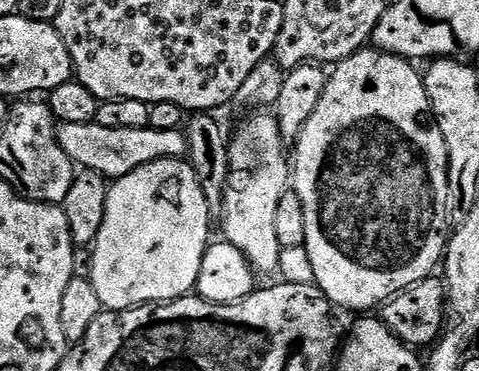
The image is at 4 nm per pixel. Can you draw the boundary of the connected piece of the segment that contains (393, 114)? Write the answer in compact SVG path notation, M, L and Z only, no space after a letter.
M372 46L348 56L332 69L326 79L323 98L319 98L319 106L315 106L315 114L307 118L307 126L298 134L295 147L297 153L291 156L291 188L296 192L299 202L303 204L303 226L307 226L307 238L304 248L311 254L311 270L315 270L315 283L321 289L329 303L338 309L350 308L355 314L365 314L396 296L404 288L426 280L434 271L433 267L442 263L447 243L447 233L451 228L449 211L447 210L447 182L449 181L449 155L447 142L443 142L443 134L429 107L425 81L420 71L416 72L410 61L401 56L392 56L390 52L379 52Z

